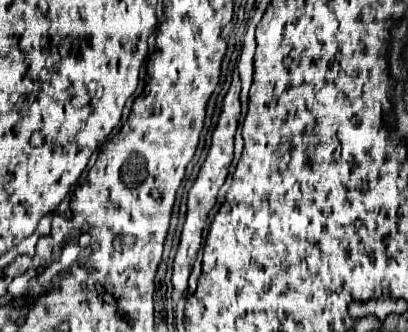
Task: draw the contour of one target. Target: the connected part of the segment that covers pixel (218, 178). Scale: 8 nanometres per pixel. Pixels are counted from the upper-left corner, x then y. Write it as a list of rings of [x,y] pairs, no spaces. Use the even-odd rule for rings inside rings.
[[[214,133],[212,135],[212,147],[208,151],[208,157],[198,173],[196,183],[192,185],[190,193],[188,193],[188,211],[186,211],[186,221],[184,221],[184,229],[182,229],[182,237],[180,237],[180,245],[174,257],[174,265],[172,265],[172,299],[178,301],[182,297],[188,295],[188,279],[192,273],[192,265],[198,257],[198,253],[202,251],[202,243],[204,243],[204,231],[210,223],[208,215],[212,211],[212,207],[216,205],[216,197],[220,187],[224,185],[226,177],[228,177],[228,169],[232,163],[232,155],[234,155],[234,133]]]

